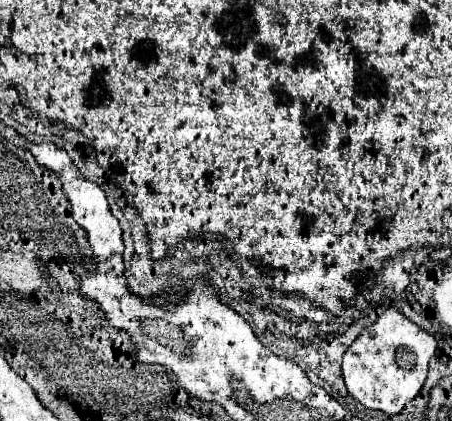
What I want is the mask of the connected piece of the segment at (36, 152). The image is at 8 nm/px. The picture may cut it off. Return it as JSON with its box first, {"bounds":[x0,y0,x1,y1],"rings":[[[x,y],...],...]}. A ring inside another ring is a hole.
{"bounds":[16,137,72,175],"rings":[[[16,137],[16,139],[18,139],[18,145],[28,149],[34,155],[34,159],[38,161],[38,165],[42,165],[44,169],[48,169],[48,171],[52,171],[56,175],[62,175],[62,171],[72,167],[72,161],[70,161],[70,157],[68,157],[68,153],[64,149],[58,149],[52,143],[34,145],[34,143],[28,143],[22,137]]]}

